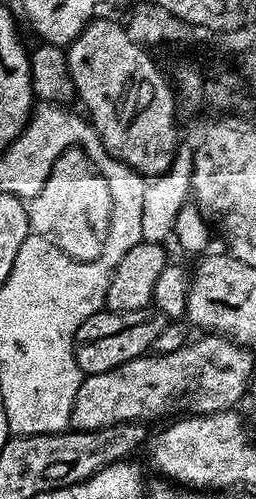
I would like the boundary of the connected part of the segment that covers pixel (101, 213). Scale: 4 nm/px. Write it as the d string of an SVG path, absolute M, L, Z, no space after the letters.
M79 146L64 149L42 191L29 198L26 209L31 232L68 257L75 261L92 261L101 254L111 229L112 196L93 160Z

